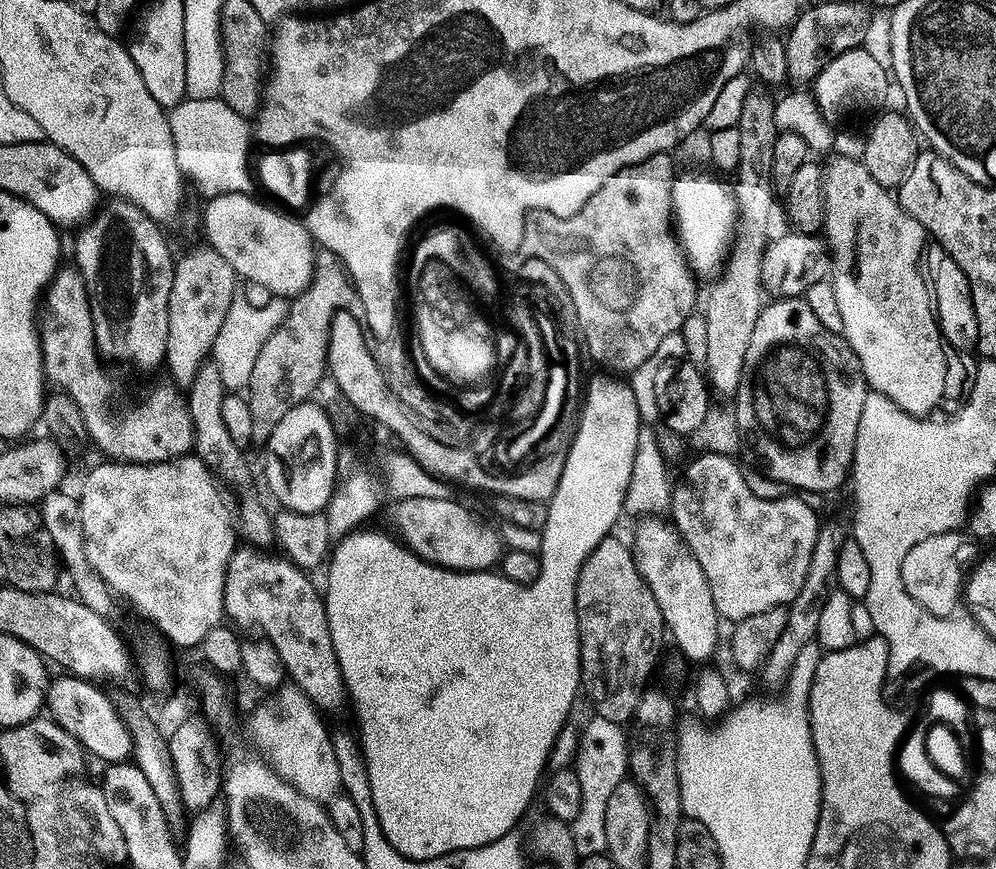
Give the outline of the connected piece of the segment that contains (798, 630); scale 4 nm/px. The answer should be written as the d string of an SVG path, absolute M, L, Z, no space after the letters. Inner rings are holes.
M827 519L821 523L820 533L814 542L814 554L810 554L810 570L806 570L806 582L802 582L802 590L798 590L798 598L794 598L792 603L787 605L786 630L782 632L782 638L778 638L778 642L774 644L774 650L766 658L764 667L759 669L758 676L764 679L766 687L776 688L776 690L783 689L784 685L788 683L788 675L792 673L794 661L798 658L802 646L816 640L822 610L825 609L830 594L837 591L840 583L838 576L840 551L844 544L849 543L849 540L850 528L847 523Z

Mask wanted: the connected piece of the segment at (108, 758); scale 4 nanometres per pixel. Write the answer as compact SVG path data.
M60 674L60 677L53 679L48 685L46 693L46 708L51 719L62 726L70 735L84 747L85 753L97 756L108 764L119 764L127 761L132 756L132 735L126 726L126 722L120 717L120 712L116 709L116 701L111 695L107 696L103 692L103 687L97 686L91 680L84 680L81 676L71 674Z

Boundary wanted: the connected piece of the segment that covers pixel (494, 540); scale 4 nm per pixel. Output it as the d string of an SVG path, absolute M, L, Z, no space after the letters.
M406 498L396 500L388 512L395 535L415 556L436 564L439 568L453 568L456 572L486 572L501 563L506 545L501 533L496 532L480 516L475 516L455 498Z

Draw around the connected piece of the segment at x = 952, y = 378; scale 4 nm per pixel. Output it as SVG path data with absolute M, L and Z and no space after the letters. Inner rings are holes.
M836 156L829 164L823 165L824 169L824 226L822 229L823 239L828 245L828 251L832 254L832 270L830 279L834 286L834 294L838 297L838 311L842 313L843 337L848 345L854 350L854 354L860 360L864 371L864 381L868 383L869 389L881 392L890 398L890 402L897 404L906 414L927 417L939 404L952 404L963 401L972 390L972 381L978 367L975 355L964 352L960 344L956 344L956 336L952 331L960 332L964 324L956 320L956 315L961 312L966 318L972 316L972 297L968 295L969 282L962 274L962 270L954 261L945 254L941 244L933 242L928 232L915 220L909 212L900 207L899 199L889 189L884 188L875 178L873 173L866 170L866 166L859 159L851 160L848 156ZM944 316L945 324L940 324Z

